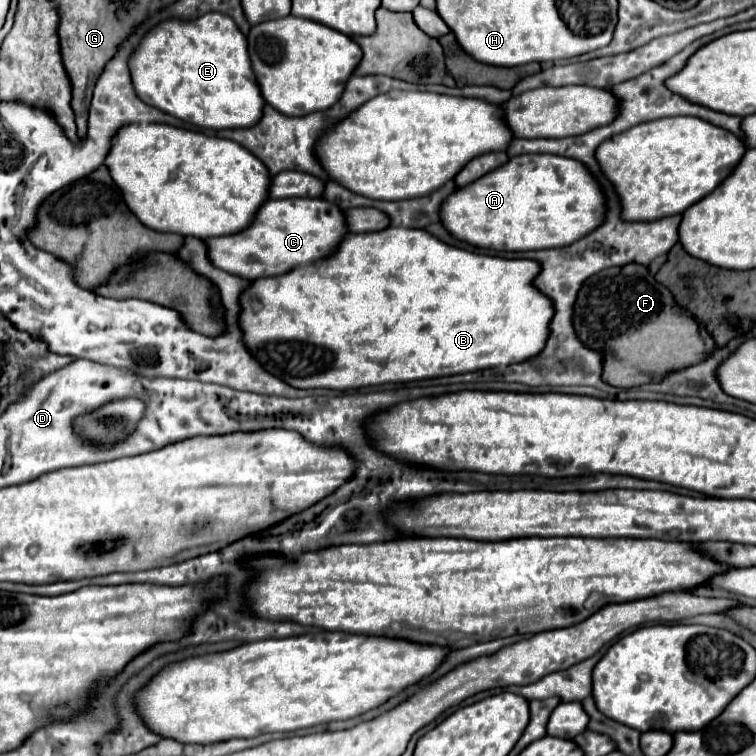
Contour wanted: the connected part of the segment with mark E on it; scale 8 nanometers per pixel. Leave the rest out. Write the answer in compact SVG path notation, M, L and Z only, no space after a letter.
M217 11L197 19L171 17L155 25L131 53L129 71L141 101L199 127L249 127L263 115L265 101L249 67L245 35L229 15Z

